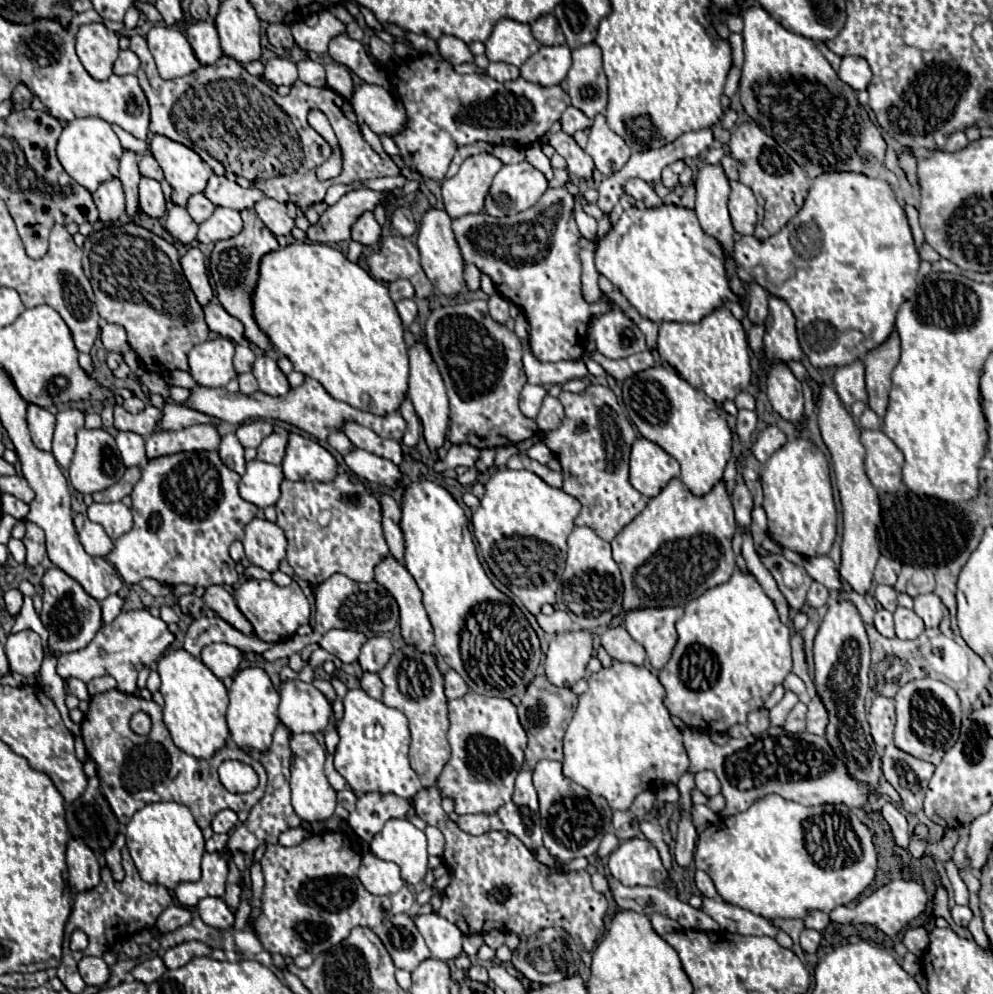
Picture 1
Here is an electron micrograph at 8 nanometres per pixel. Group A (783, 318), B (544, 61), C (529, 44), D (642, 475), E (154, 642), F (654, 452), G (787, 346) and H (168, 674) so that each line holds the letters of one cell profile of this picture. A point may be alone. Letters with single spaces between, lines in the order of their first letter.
A G
B
C
D F
E
H

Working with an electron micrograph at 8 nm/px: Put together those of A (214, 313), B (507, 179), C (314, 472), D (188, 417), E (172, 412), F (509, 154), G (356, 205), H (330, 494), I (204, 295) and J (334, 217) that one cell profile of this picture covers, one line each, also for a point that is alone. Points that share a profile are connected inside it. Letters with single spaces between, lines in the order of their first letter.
A
B
C
D E
F
G J
H
I

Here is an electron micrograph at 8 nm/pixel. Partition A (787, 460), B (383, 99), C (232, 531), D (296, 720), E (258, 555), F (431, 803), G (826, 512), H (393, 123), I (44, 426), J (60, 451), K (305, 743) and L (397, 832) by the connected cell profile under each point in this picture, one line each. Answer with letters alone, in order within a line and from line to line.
A G
B H
C
D
E
F
I
J
K
L

